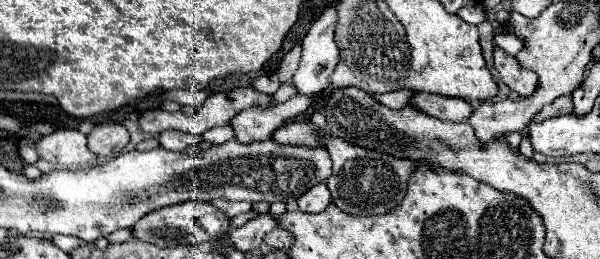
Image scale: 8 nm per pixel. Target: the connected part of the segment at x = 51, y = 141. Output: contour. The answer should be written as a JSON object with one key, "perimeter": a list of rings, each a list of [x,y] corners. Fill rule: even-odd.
{"perimeter":[[[55,130],[37,142],[37,150],[43,160],[59,164],[63,168],[77,166],[93,166],[97,164],[97,156],[87,148],[87,136],[79,130]]]}

